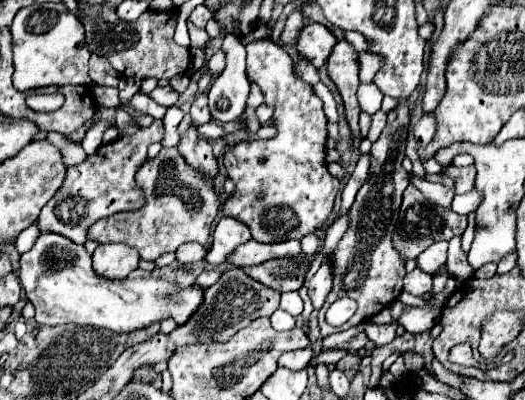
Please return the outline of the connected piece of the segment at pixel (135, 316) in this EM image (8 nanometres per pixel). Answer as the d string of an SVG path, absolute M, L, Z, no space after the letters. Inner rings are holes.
M41 234L35 246L21 256L19 264L19 282L27 300L35 306L35 320L43 326L81 324L127 334L165 318L173 318L177 326L183 326L203 304L205 290L197 284L183 288L163 278L107 280L95 274L85 246L71 244L61 234ZM59 262L67 262L67 266L61 268Z

